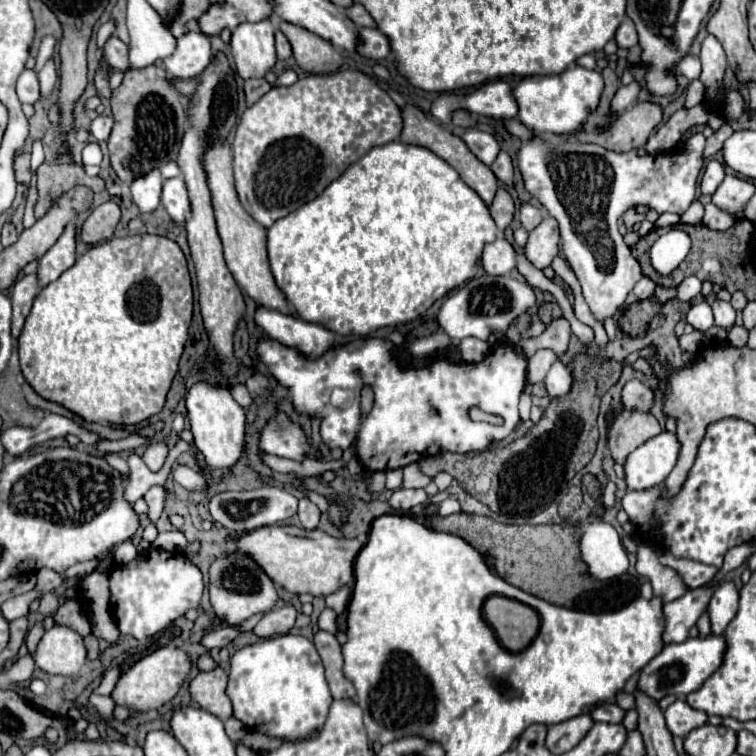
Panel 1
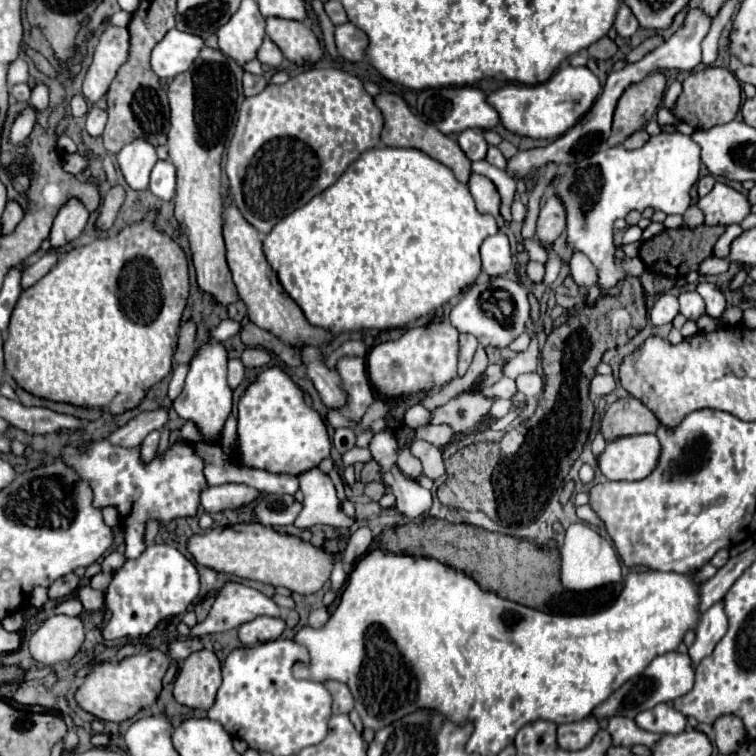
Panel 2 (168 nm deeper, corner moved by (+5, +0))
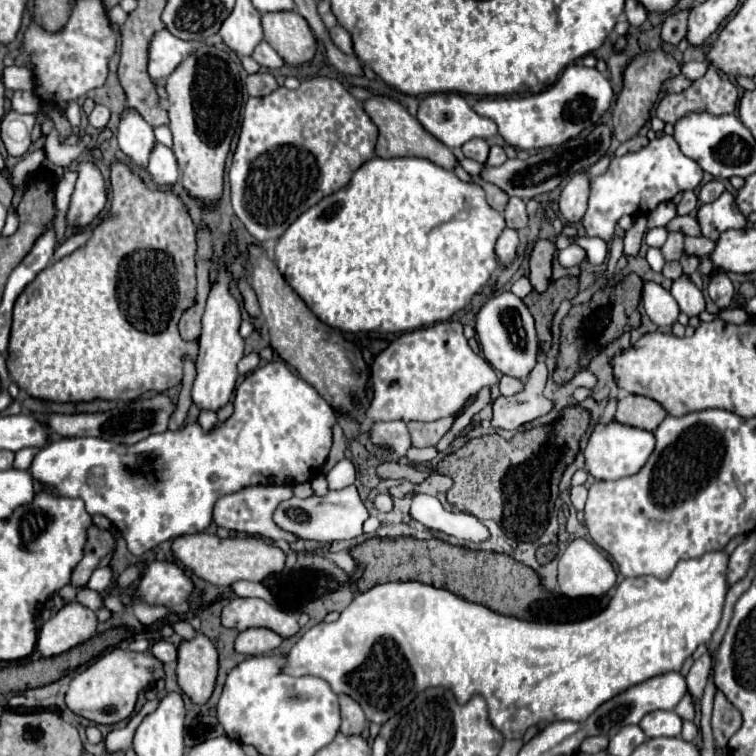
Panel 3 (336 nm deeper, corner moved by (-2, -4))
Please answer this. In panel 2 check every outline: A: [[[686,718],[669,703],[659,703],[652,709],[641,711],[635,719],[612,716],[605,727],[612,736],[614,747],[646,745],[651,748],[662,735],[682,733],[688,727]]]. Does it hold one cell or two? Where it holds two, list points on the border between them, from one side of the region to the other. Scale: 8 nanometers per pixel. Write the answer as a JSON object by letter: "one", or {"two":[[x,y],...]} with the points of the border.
{"A":{"two":[[632,720],[641,728],[657,732],[660,735]]}}

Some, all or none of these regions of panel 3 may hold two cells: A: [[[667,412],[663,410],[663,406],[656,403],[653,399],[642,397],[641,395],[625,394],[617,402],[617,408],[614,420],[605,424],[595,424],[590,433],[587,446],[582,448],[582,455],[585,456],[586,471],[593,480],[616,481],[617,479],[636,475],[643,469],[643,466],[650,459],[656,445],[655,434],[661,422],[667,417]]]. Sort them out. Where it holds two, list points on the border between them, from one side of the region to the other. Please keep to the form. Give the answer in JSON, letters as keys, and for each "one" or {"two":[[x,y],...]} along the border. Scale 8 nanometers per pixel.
{"A":{"two":[[614,420],[628,426],[643,428],[653,433]]}}

